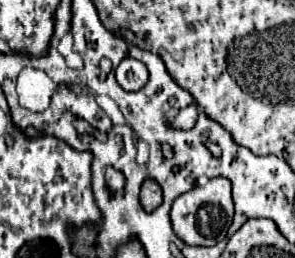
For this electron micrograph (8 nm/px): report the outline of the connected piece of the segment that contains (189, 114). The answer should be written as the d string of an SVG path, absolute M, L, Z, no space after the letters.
M191 104L191 106L183 108L183 110L179 110L179 114L173 118L173 128L189 130L189 128L193 128L195 120L197 120L197 106Z

